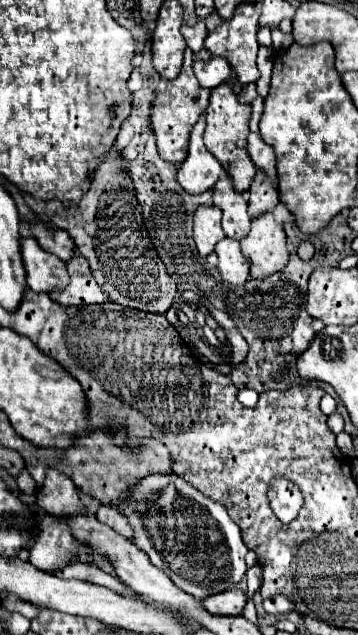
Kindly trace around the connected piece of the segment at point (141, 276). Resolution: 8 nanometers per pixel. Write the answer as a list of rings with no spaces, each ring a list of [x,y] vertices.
[[[112,147],[98,163],[90,189],[84,193],[78,205],[66,207],[60,199],[42,201],[34,199],[30,193],[24,193],[24,201],[42,221],[70,233],[76,249],[90,261],[90,271],[98,285],[106,293],[112,293],[112,301],[132,309],[166,313],[174,301],[176,283],[168,275],[158,253],[152,249],[152,239],[144,229],[144,217],[136,201],[134,181],[128,175],[126,165],[128,161],[122,157],[122,153]]]

